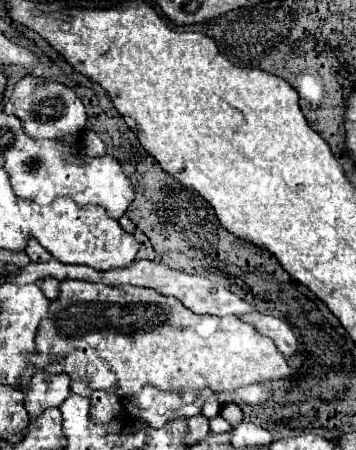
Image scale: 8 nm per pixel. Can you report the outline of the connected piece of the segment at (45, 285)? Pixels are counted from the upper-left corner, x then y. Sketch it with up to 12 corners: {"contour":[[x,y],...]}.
{"contour":[[54,278],[38,280],[38,288],[48,300],[58,296],[58,280]]}

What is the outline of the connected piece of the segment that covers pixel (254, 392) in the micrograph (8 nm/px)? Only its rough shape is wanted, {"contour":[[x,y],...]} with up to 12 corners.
{"contour":[[260,384],[220,394],[220,404],[262,404],[268,390]]}

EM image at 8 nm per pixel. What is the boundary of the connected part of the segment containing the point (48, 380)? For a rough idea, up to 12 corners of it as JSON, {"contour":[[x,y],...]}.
{"contour":[[36,372],[24,390],[24,406],[34,418],[70,396],[64,374]]}

